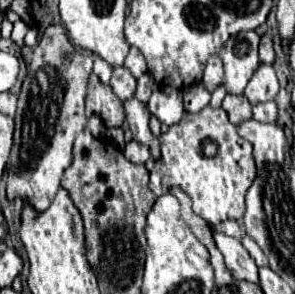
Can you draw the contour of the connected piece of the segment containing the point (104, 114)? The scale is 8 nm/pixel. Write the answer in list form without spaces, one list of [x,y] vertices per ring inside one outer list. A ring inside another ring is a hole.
[[[90,76],[88,82],[88,96],[86,96],[86,112],[98,114],[104,120],[106,128],[118,128],[122,126],[126,114],[124,104],[118,100],[118,96],[112,92],[110,86],[102,84],[98,76]]]

